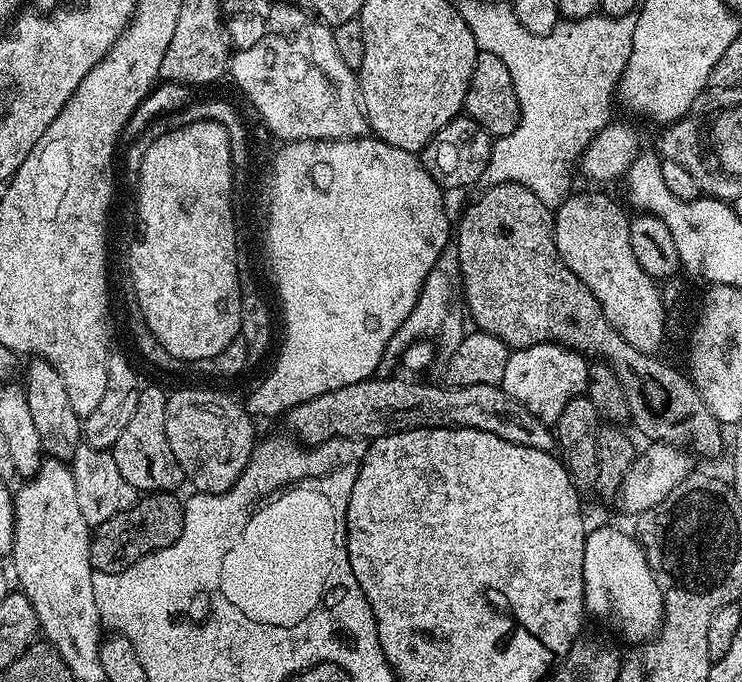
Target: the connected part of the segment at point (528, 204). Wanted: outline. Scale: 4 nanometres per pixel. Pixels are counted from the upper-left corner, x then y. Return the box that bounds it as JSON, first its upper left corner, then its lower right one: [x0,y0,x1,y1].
[454,182,724,457]

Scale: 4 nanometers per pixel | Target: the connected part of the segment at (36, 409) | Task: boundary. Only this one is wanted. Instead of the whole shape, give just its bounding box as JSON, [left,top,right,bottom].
[22,358,82,462]

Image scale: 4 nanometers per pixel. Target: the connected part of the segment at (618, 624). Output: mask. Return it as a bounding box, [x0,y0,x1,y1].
[583,526,664,644]

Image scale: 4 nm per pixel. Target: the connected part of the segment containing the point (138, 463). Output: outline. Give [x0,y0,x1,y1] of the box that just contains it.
[110,387,186,493]

